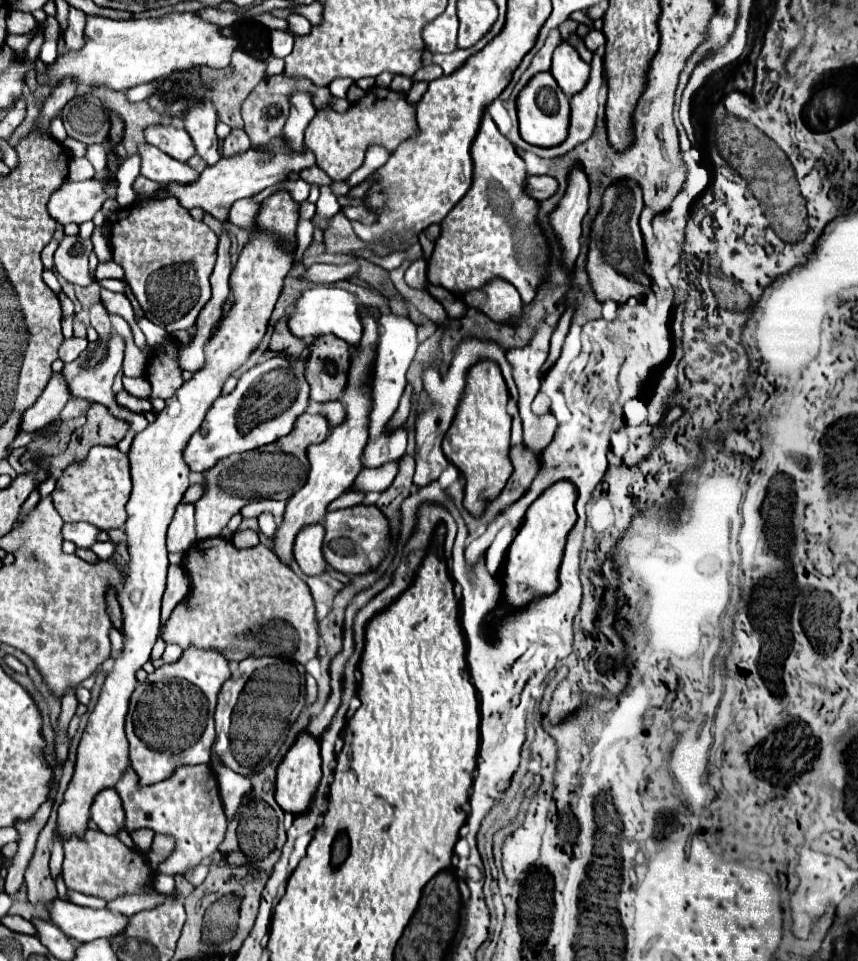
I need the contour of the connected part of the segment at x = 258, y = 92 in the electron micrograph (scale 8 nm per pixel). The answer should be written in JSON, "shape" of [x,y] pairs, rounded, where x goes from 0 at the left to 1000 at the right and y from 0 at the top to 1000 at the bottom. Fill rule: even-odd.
{"shape":[[[319,78],[319,80],[308,80],[296,95],[289,99],[289,103],[282,107],[282,124],[284,124],[284,136],[289,138],[294,153],[305,153],[312,151],[317,145],[326,143],[329,132],[333,128],[336,122],[336,101],[340,99],[340,95],[345,95],[345,91],[359,91],[366,97],[366,107],[371,113],[378,113],[382,103],[387,101],[382,91],[373,91],[366,93],[361,86],[345,86],[343,82],[331,82],[331,78]]]}

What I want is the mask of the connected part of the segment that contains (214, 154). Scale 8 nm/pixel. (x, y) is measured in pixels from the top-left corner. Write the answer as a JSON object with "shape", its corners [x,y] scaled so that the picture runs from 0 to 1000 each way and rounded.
{"shape":[[[245,105],[233,107],[228,116],[219,116],[219,122],[214,124],[214,134],[224,143],[228,159],[240,168],[240,172],[249,172],[256,168],[254,143],[249,138],[252,126],[254,126],[254,120]]]}

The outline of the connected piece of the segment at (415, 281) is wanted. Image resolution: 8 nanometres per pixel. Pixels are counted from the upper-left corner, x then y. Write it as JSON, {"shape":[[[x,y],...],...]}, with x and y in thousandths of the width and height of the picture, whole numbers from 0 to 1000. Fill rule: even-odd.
{"shape":[[[494,270],[480,272],[478,280],[473,282],[473,294],[478,299],[492,299],[492,301],[497,301],[497,272]]]}

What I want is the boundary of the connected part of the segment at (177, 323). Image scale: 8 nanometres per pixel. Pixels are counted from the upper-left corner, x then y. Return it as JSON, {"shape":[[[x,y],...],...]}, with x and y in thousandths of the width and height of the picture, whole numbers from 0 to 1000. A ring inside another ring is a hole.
{"shape":[[[175,207],[172,211],[156,211],[135,224],[128,226],[131,232],[131,265],[133,274],[138,274],[145,280],[147,294],[152,297],[156,309],[161,311],[170,332],[177,336],[191,340],[196,347],[205,342],[224,342],[226,334],[233,326],[233,322],[245,311],[245,294],[242,288],[252,274],[252,259],[254,259],[254,247],[249,240],[226,230],[224,224],[205,211],[205,207]]]}

